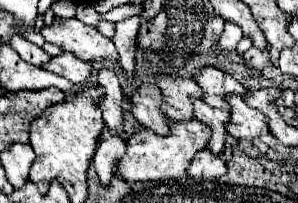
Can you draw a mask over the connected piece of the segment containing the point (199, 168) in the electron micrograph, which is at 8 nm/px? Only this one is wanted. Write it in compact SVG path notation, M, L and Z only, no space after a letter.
M209 149L199 151L191 165L189 165L189 175L193 179L219 179L227 173L227 165L221 157L215 157Z

